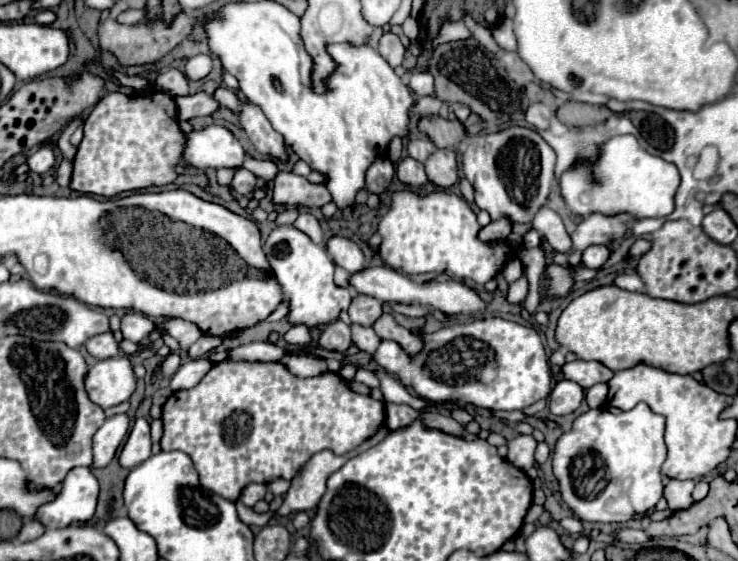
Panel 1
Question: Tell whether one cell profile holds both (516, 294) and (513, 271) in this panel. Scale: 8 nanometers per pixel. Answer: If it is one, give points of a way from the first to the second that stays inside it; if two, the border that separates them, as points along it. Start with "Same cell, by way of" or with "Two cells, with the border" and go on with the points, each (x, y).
Two cells, with the border (510, 284), (521, 279), (521, 277), (524, 274)

